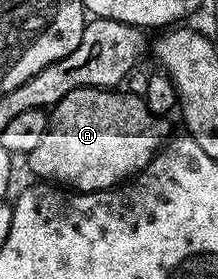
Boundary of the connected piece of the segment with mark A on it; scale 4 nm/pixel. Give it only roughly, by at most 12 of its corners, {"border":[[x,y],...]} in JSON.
{"border":[[79,87],[26,156],[77,193],[143,171],[169,120],[125,89]]}

